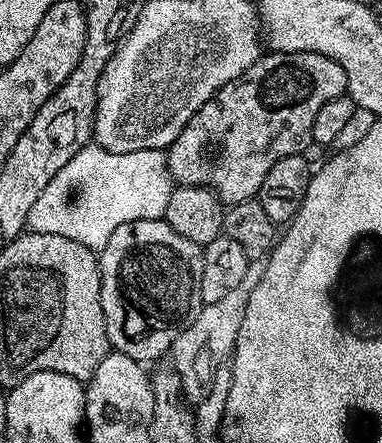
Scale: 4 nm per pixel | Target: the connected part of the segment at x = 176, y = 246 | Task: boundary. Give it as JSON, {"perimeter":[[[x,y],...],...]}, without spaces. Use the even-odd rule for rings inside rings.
{"perimeter":[[[163,218],[121,224],[98,251],[99,292],[107,341],[118,353],[148,364],[166,355],[173,340],[204,306],[198,294],[201,247],[185,240]]]}

